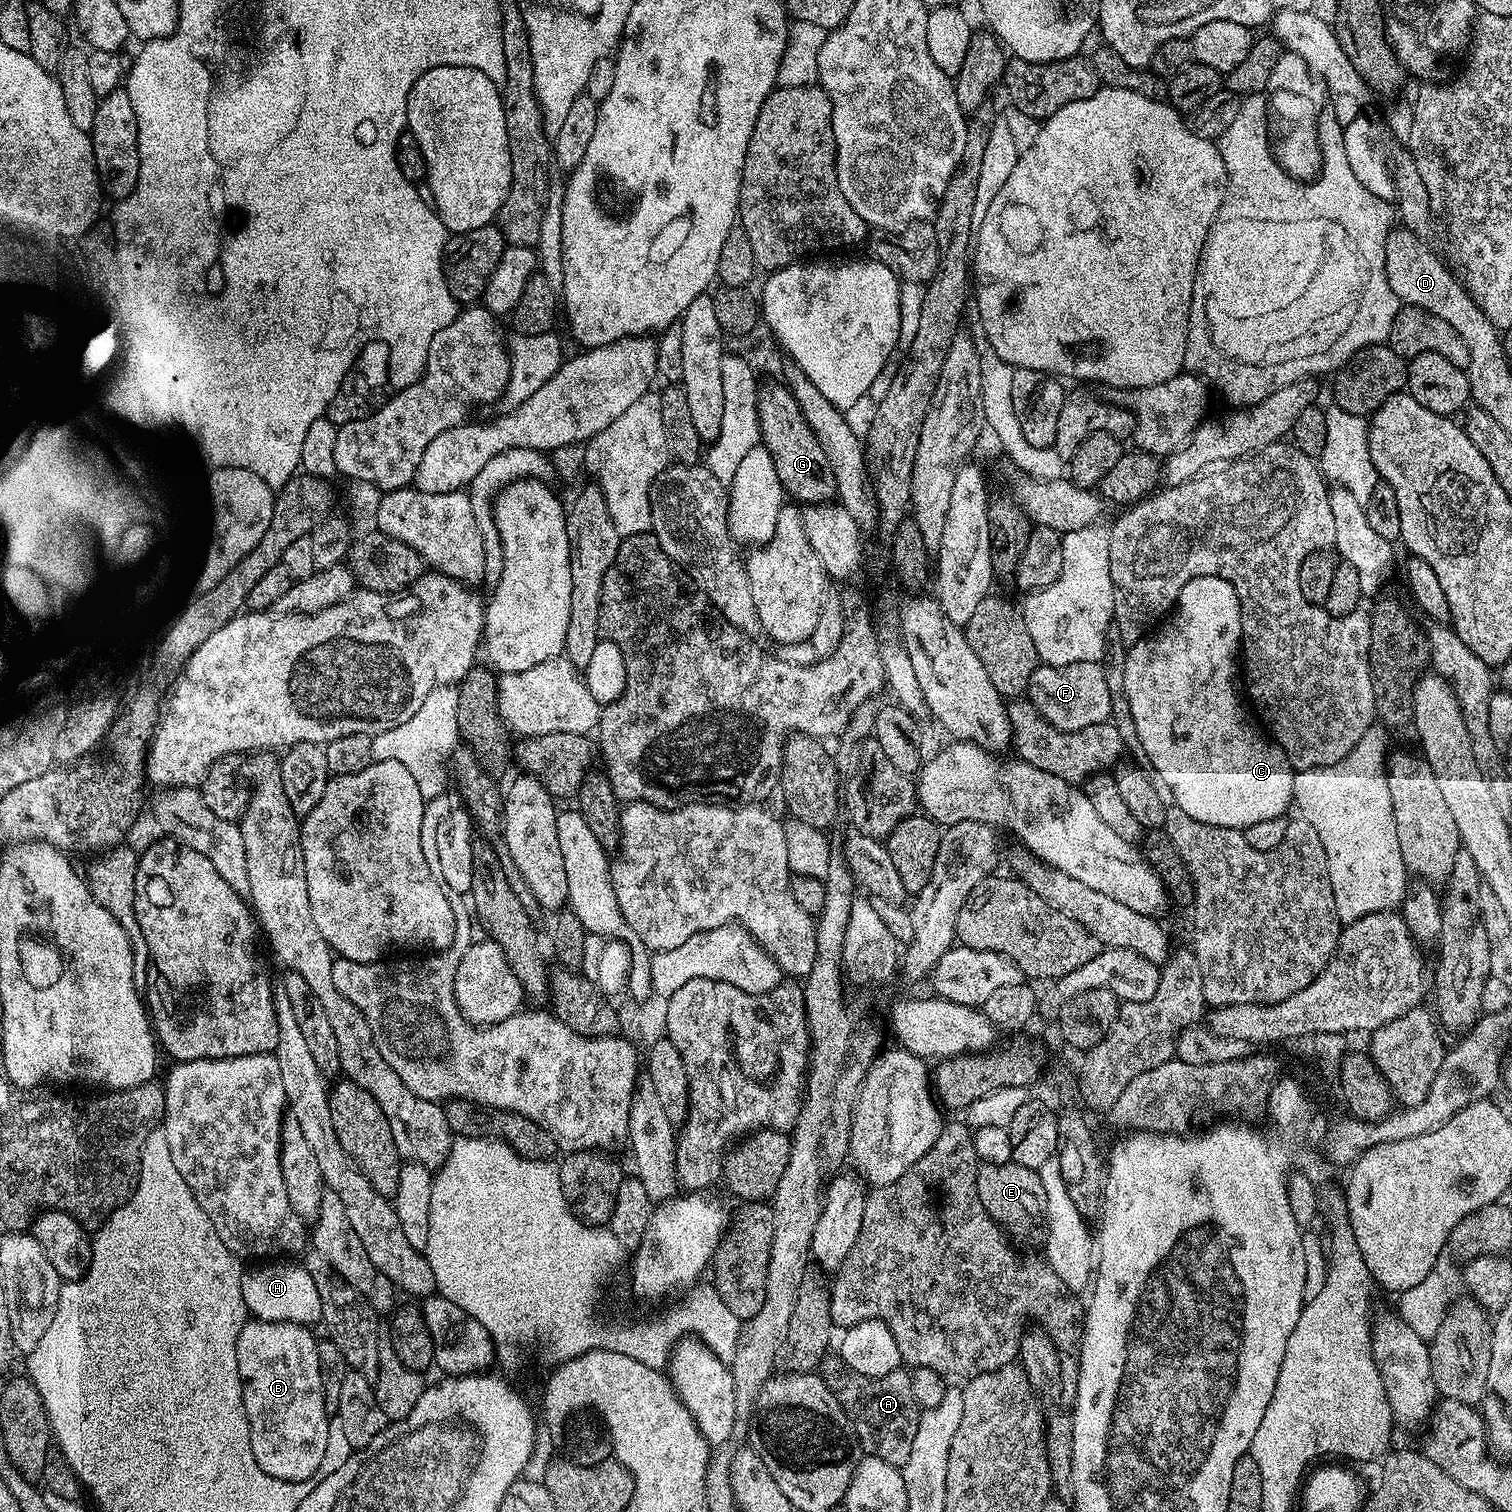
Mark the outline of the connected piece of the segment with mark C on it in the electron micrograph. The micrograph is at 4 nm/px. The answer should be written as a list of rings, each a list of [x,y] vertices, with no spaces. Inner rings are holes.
[[[1195,576],[1190,578],[1182,586],[1171,615],[1155,631],[1145,635],[1143,640],[1139,640],[1137,644],[1133,644],[1127,649],[1125,686],[1126,698],[1130,702],[1130,714],[1133,715],[1134,723],[1137,726],[1137,736],[1141,740],[1142,750],[1144,751],[1143,759],[1152,763],[1153,769],[1151,768],[1151,771],[1157,777],[1160,775],[1164,779],[1165,785],[1163,784],[1163,787],[1166,792],[1166,787],[1168,787],[1169,793],[1167,792],[1167,795],[1170,800],[1170,795],[1172,795],[1171,803],[1177,808],[1186,810],[1186,814],[1190,814],[1190,818],[1198,818],[1198,822],[1206,822],[1210,826],[1243,830],[1256,822],[1265,822],[1283,817],[1288,812],[1286,811],[1287,808],[1291,809],[1293,807],[1294,769],[1275,743],[1269,742],[1263,735],[1260,737],[1256,733],[1255,726],[1248,721],[1248,716],[1244,713],[1245,701],[1242,699],[1241,689],[1240,692],[1236,689],[1236,680],[1238,684],[1238,653],[1242,648],[1241,630],[1242,614],[1240,613],[1238,594],[1234,594],[1234,586],[1230,586],[1230,582],[1226,582],[1226,578],[1218,578],[1217,576]]]

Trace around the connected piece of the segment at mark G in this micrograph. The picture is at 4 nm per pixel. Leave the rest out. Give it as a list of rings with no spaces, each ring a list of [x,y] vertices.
[[[761,383],[756,389],[756,401],[762,446],[774,458],[774,470],[778,470],[778,482],[785,493],[804,506],[835,501],[834,470],[830,470],[826,450],[822,450],[822,442],[810,430],[792,391],[783,383]]]

